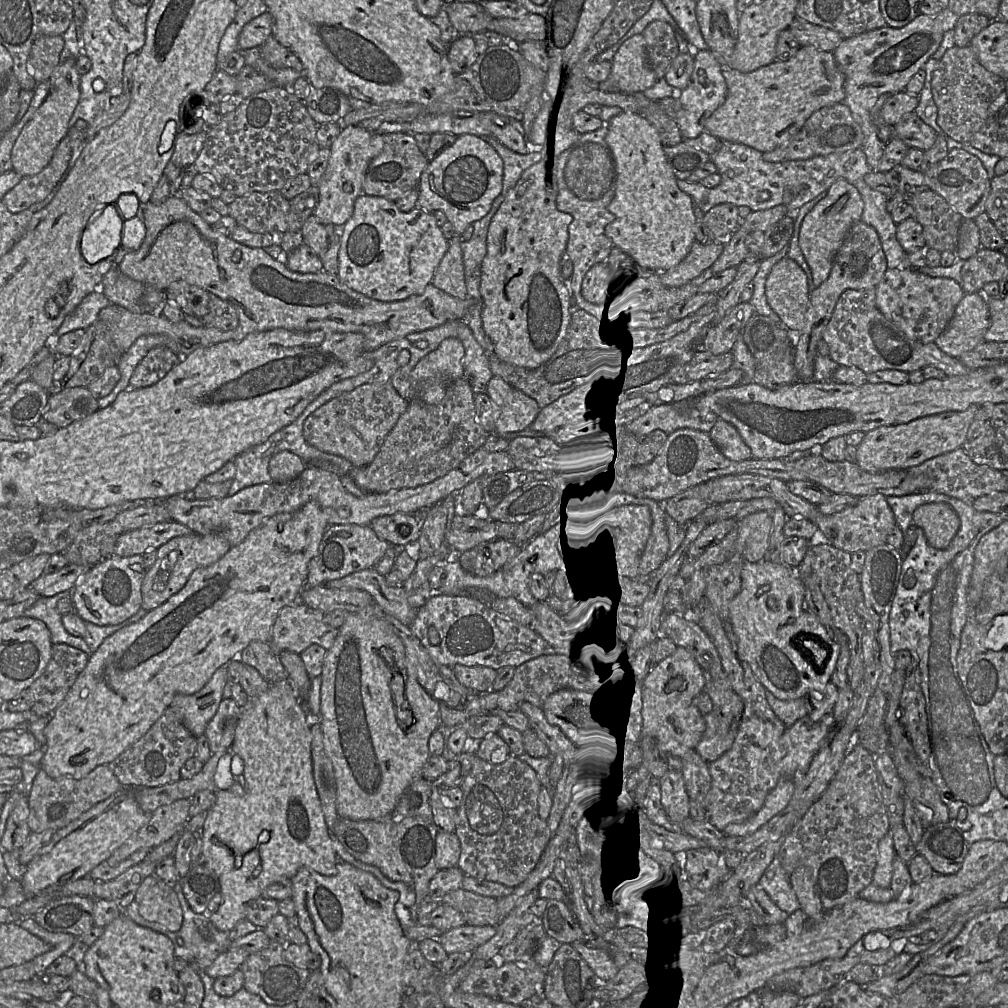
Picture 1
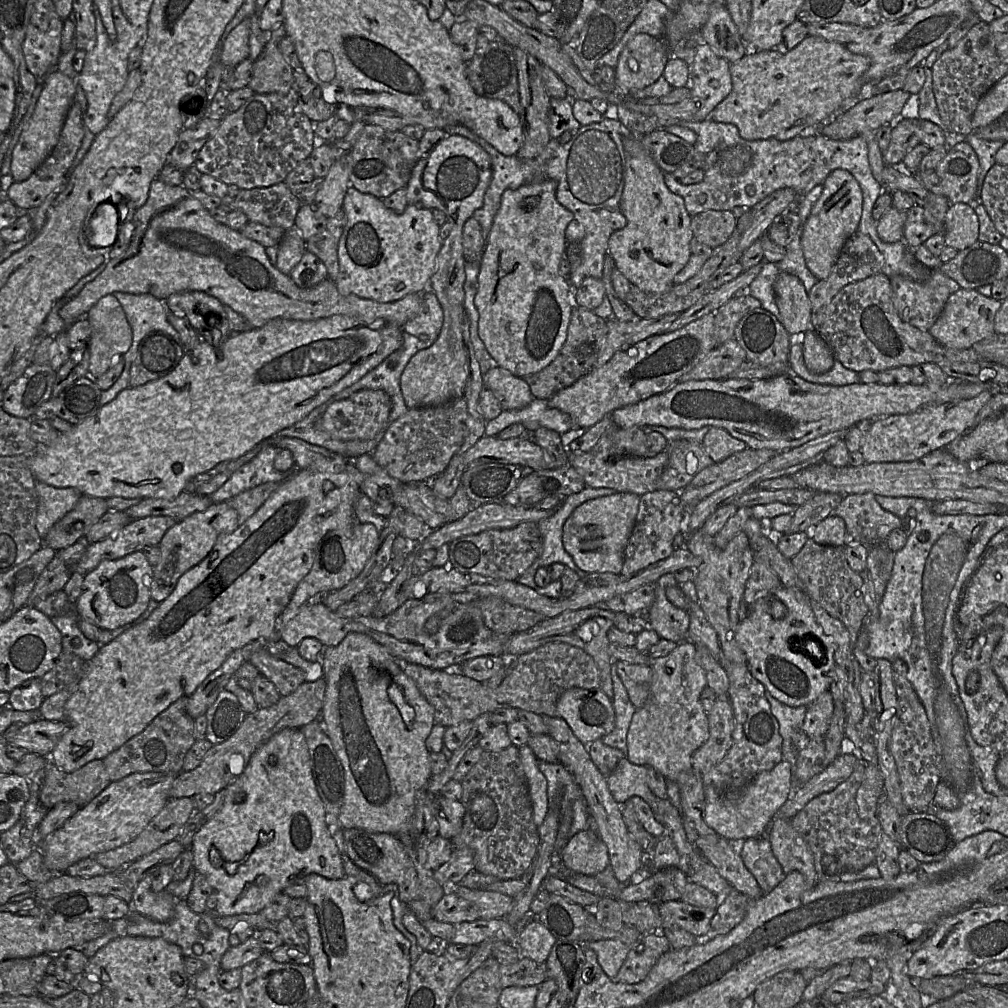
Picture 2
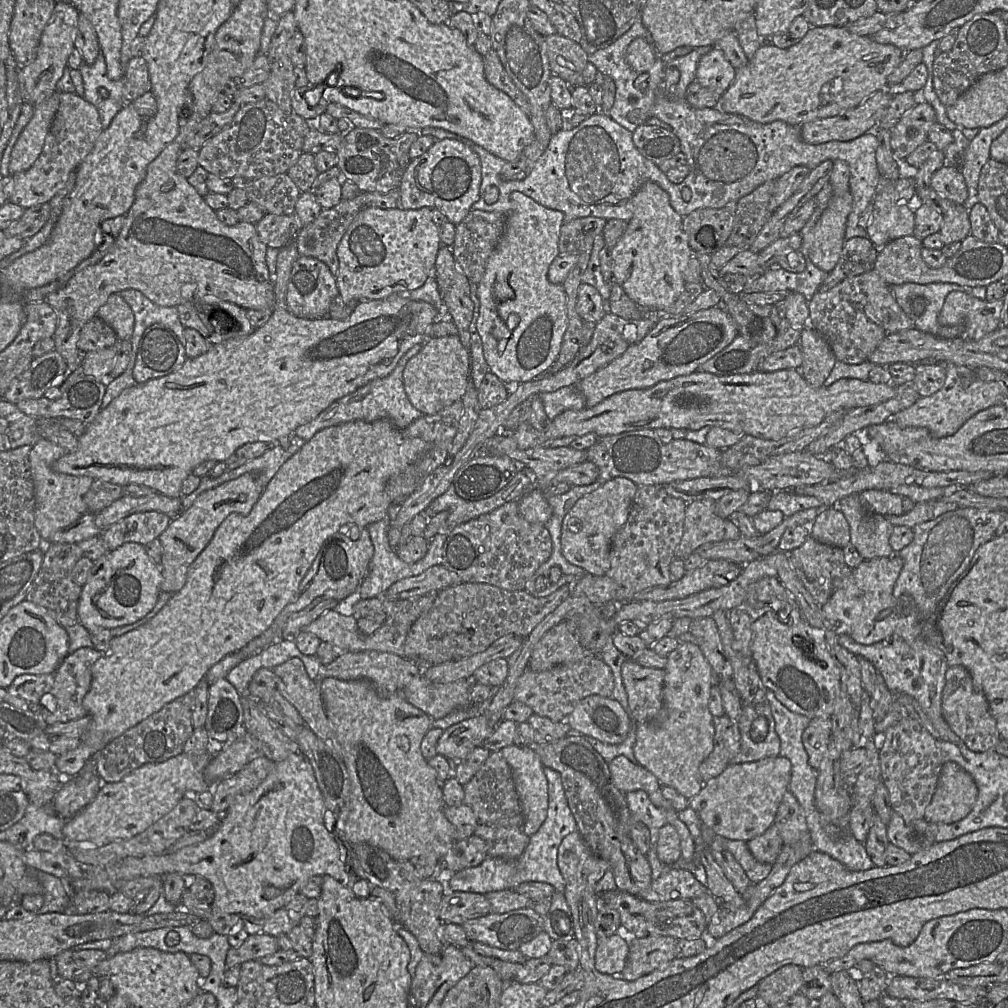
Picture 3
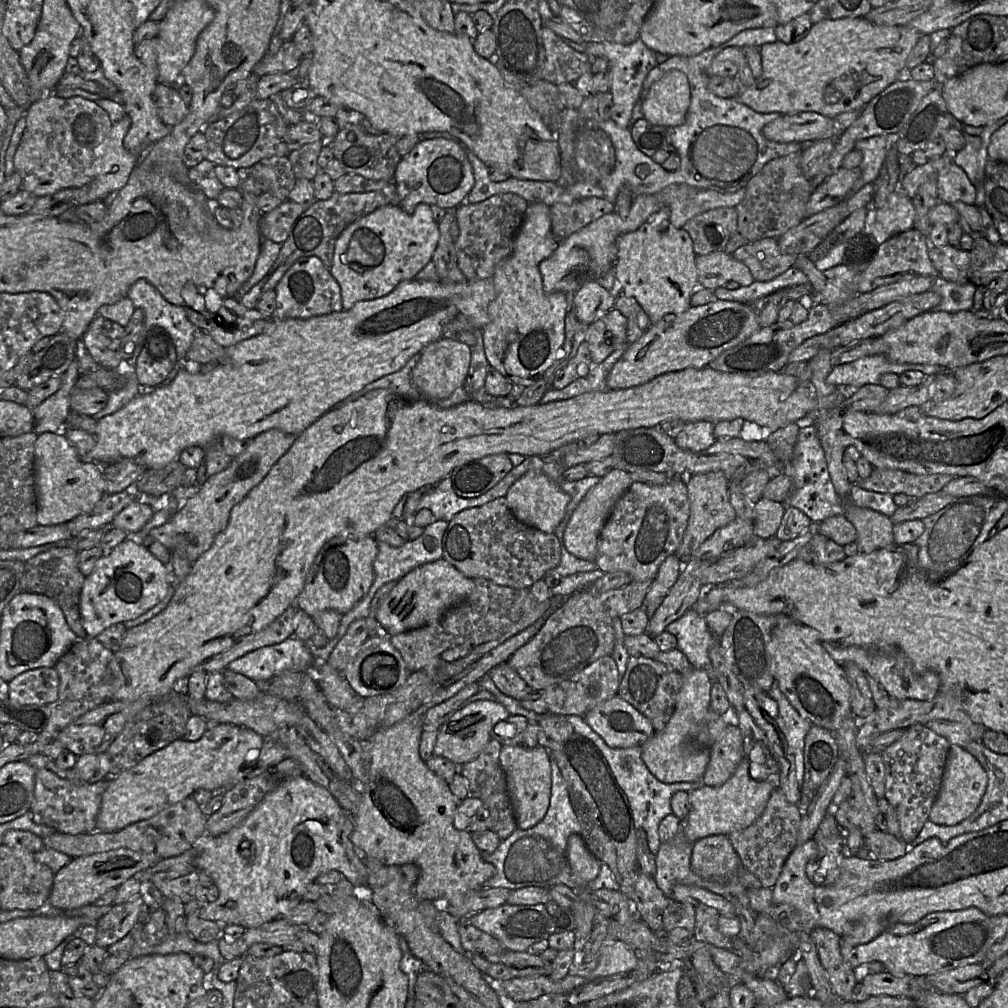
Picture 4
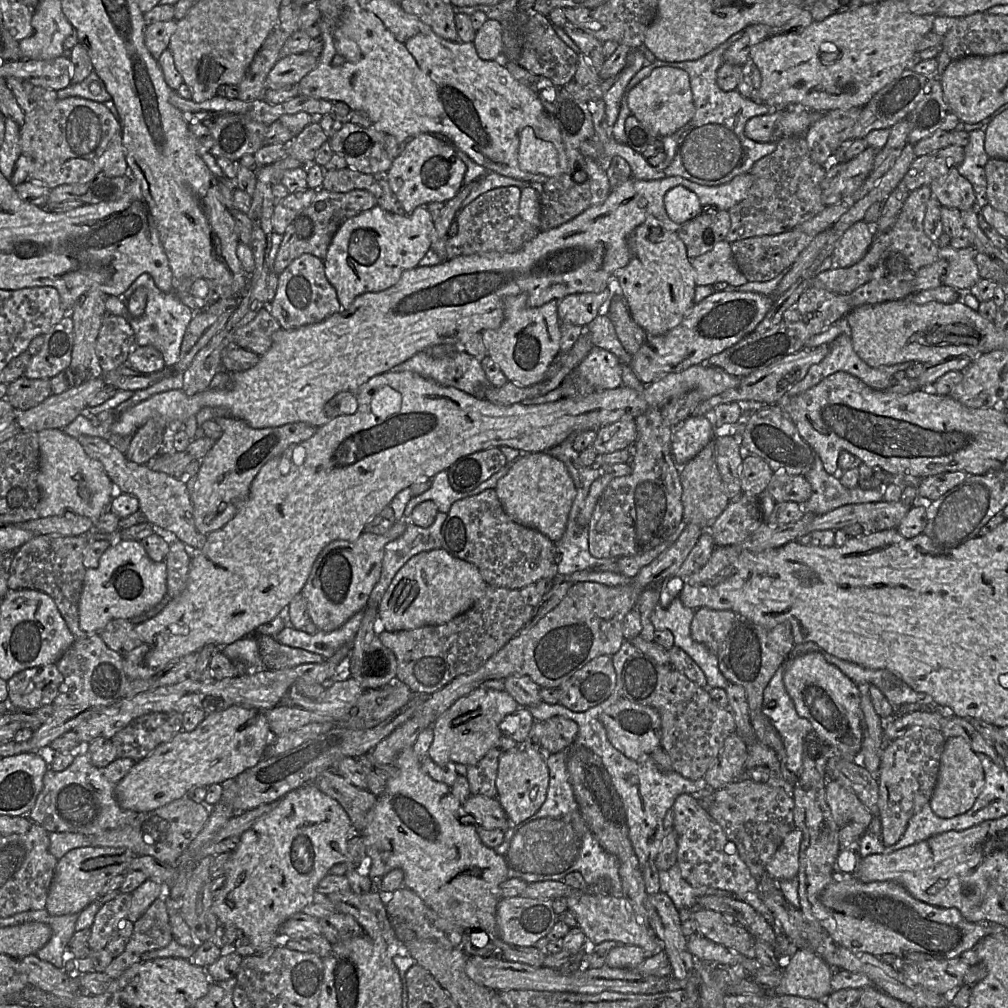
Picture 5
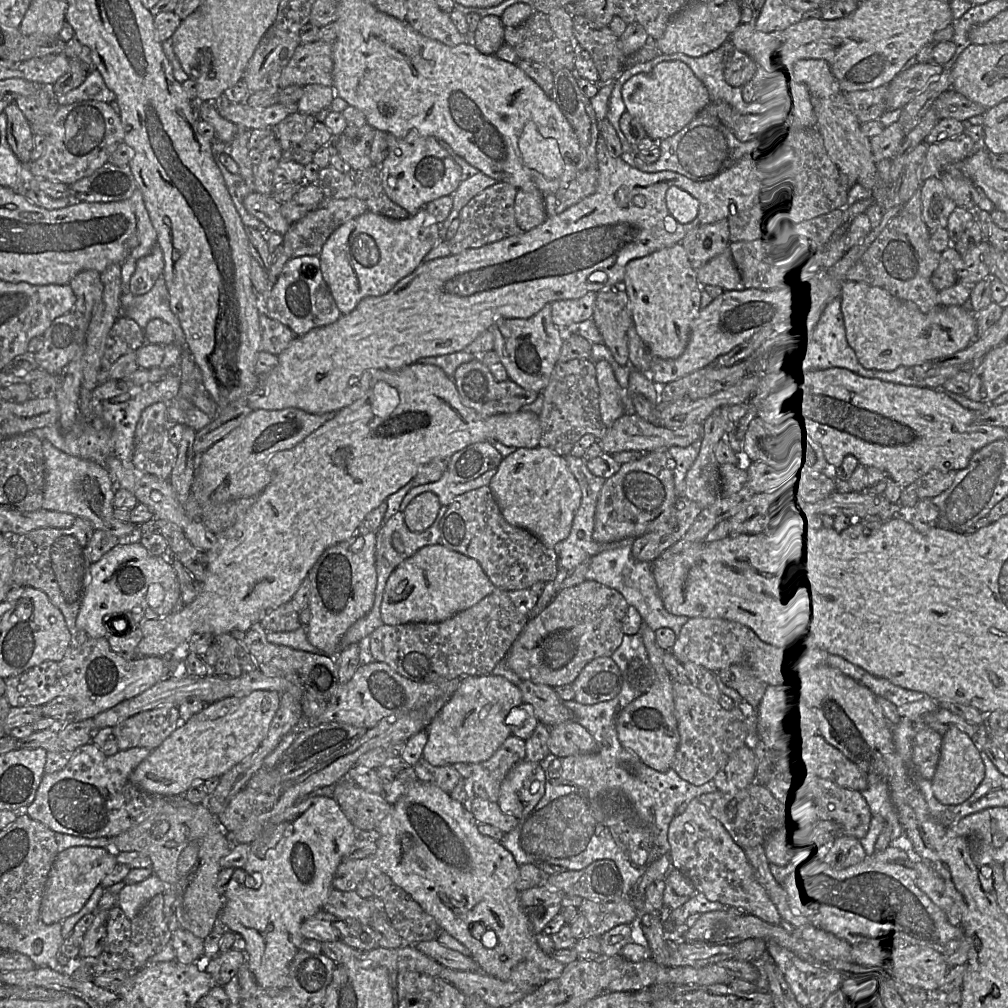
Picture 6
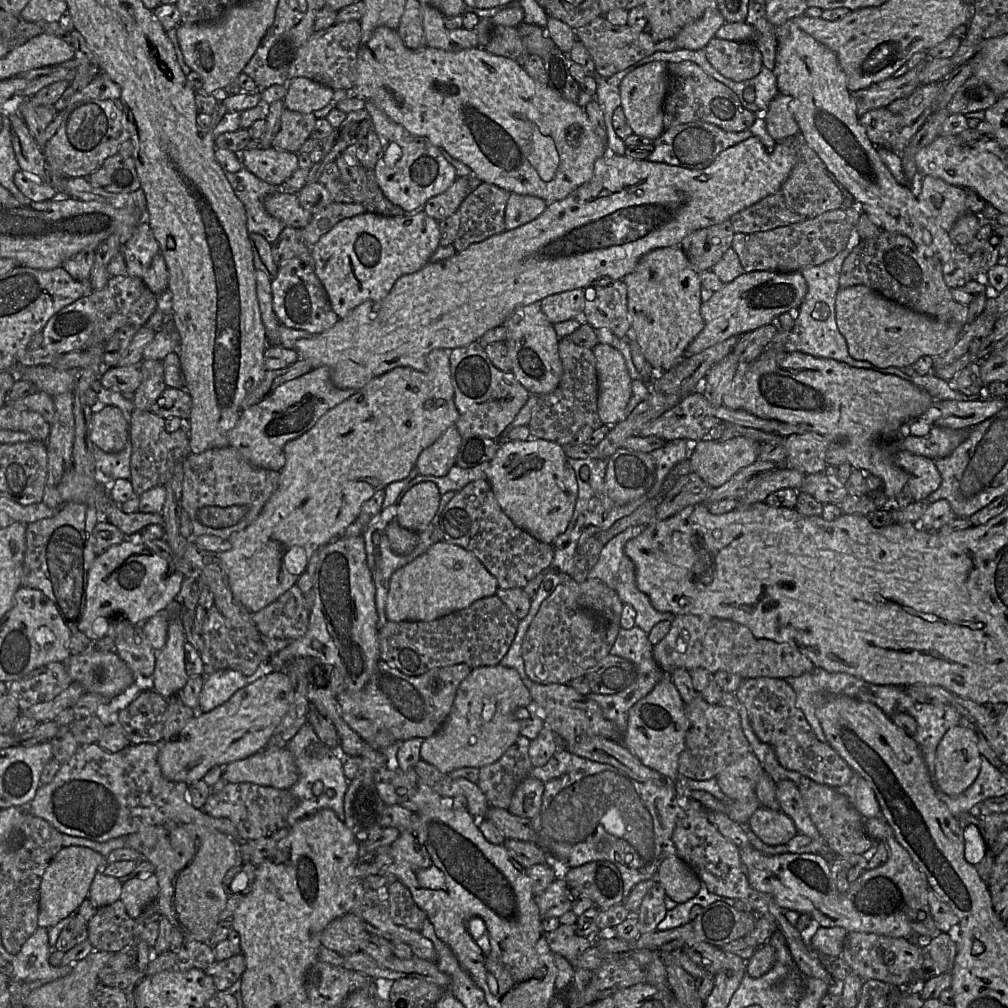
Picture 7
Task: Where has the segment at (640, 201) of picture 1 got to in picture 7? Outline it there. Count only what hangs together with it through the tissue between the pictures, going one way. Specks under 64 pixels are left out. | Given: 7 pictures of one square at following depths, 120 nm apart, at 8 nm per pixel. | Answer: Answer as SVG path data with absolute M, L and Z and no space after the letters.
M677 245L677 246L656 248L646 253L639 259L634 270L631 273L627 274L623 278L623 280L627 286L628 313L630 317L631 327L634 331L634 338L637 340L643 355L651 364L651 366L653 367L656 373L669 371L685 357L685 351L687 347L698 336L698 334L702 331L705 325L701 312L700 312L701 304L702 304L702 301L701 301L702 286L699 279L699 272L691 265L684 251L681 249L681 246Z

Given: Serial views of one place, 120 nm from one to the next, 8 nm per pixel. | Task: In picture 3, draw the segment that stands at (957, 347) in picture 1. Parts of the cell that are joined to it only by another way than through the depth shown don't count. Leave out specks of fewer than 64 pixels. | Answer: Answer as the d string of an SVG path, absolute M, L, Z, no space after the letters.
M952 291L945 298L939 323L955 326L964 322L963 339L978 340L1002 325L1002 309L1003 300L988 302L969 293Z

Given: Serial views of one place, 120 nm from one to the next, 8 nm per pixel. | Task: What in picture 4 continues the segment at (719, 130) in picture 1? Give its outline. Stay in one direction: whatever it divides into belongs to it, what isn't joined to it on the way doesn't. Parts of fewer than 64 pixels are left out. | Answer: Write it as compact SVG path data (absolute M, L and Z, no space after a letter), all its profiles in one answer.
M864 17L822 20L812 24L808 34L797 42L787 44L776 40L760 46L761 75L755 78L751 86L739 85L739 92L732 98L758 113L795 114L811 111L824 116L836 116L862 110L876 95L906 74L907 57L923 36L922 32L907 24L877 25Z

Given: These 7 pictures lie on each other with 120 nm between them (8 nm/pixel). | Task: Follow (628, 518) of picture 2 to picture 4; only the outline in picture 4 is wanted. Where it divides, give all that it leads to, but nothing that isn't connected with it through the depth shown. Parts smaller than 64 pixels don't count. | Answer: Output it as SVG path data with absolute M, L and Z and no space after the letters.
M614 468L591 487L571 514L565 528L563 540L566 550L573 556L595 562L597 558L597 542L601 530L607 521L611 510L619 498L631 486L634 481L630 473Z

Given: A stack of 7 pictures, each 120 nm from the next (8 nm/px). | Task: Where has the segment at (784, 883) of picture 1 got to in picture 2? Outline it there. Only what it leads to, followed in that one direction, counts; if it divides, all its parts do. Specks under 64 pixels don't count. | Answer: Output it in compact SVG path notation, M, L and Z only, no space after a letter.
M766 837L748 839L737 845L745 866L765 894L771 892L783 881L786 874Z

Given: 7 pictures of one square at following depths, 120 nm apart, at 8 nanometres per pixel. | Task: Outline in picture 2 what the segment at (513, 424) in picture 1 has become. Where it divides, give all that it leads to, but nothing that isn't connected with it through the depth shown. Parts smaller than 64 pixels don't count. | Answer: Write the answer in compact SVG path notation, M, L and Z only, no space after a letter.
M498 366L487 371L483 376L483 384L493 392L502 410L523 409L534 399L523 378L516 377Z

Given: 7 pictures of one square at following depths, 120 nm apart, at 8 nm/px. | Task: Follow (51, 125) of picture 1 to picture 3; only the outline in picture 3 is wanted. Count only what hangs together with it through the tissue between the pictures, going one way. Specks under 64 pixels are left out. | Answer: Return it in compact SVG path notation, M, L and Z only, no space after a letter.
M55 91L38 105L20 134L11 154L10 175L28 170L42 152L60 103L60 92Z

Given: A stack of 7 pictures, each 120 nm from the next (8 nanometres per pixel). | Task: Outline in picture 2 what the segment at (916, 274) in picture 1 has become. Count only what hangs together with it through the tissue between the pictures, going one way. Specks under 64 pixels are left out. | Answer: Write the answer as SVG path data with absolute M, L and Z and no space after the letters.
M900 275L891 278L890 285L899 317L922 331L930 330L951 295L946 286L932 286Z

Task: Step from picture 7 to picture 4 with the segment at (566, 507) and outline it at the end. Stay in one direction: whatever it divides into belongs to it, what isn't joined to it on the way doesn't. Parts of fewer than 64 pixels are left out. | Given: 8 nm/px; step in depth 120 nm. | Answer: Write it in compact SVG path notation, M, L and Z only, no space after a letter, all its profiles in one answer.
M528 471L509 488L505 499L517 520L544 533L552 534L564 518L571 497L545 474Z

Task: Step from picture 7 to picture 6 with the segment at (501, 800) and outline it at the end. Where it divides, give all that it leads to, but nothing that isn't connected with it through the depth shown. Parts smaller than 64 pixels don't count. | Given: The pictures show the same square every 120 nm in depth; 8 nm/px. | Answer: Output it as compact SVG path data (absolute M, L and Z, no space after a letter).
M509 736L490 759L470 764L472 776L465 780L470 780L471 793L476 797L498 802L500 786L507 773L525 759L525 741Z

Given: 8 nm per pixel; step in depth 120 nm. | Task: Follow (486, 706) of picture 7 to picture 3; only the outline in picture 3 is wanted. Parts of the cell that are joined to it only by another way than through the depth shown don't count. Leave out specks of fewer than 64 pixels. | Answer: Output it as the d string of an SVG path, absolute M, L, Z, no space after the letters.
M481 714L453 724L445 729L439 738L436 747L437 754L443 755L448 760L462 761L476 747L482 746L483 742L493 733L496 727L497 725L492 725L490 721Z

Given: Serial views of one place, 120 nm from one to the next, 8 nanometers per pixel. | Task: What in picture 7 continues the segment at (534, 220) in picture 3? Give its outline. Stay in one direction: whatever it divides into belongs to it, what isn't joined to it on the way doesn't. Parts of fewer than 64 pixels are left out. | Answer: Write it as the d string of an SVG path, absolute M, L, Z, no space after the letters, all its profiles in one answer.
M540 301L517 308L502 325L507 330L504 343L515 378L530 394L540 396L552 392L558 386L563 371L558 353L559 337L543 313Z

